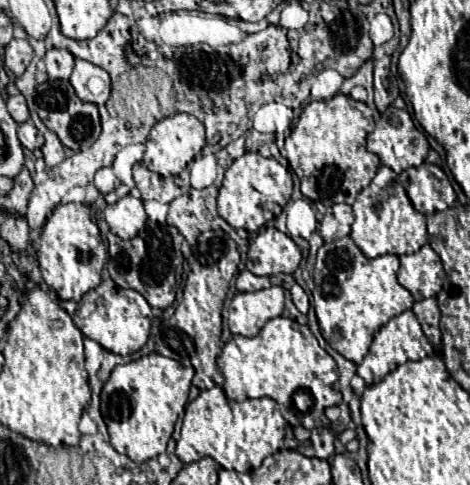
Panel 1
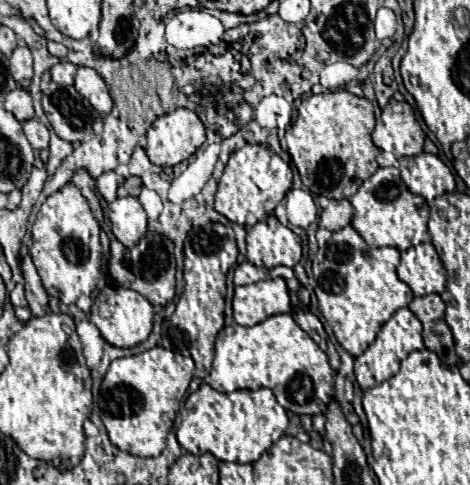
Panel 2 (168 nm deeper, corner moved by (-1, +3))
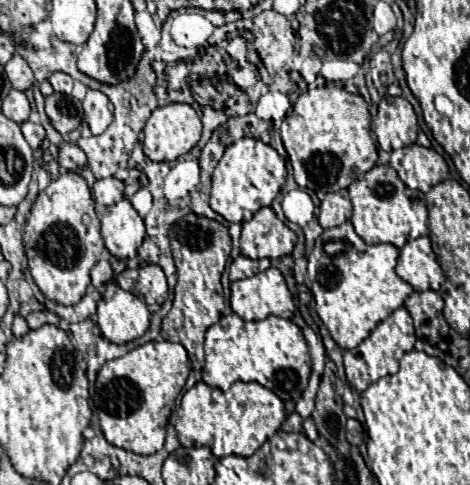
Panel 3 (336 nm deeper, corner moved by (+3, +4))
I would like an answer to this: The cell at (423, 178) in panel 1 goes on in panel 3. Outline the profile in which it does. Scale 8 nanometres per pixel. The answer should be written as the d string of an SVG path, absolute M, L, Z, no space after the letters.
M420 144L392 150L390 166L408 188L420 192L428 192L434 184L444 182L450 176L446 160L434 148L424 148Z

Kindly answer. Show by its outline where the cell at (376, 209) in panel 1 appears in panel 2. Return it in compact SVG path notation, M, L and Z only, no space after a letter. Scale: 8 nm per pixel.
M380 167L368 181L360 185L356 195L350 199L354 207L352 227L370 247L396 247L406 251L410 245L430 241L428 235L428 203L422 197L416 197L402 183L396 167Z

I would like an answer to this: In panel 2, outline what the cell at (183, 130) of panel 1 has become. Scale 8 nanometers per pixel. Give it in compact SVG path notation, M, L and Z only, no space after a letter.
M176 109L158 117L146 137L146 155L158 167L182 163L206 141L204 125L190 109Z

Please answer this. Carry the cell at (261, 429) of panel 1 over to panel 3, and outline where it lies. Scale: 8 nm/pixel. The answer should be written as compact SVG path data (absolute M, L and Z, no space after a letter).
M198 382L184 392L181 411L176 422L178 440L184 448L208 446L216 458L222 456L252 456L266 440L270 440L284 422L284 404L268 388L258 382L238 382L223 392L204 382Z

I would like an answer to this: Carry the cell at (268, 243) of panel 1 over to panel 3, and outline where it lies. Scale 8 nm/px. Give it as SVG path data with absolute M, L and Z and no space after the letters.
M260 208L252 220L242 224L240 252L248 258L282 258L292 252L296 234L274 214L272 208Z

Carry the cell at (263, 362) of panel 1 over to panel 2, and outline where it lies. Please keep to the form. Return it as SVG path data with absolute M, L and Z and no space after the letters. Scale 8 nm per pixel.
M272 315L254 327L228 325L216 337L216 357L208 383L220 393L234 393L238 389L256 391L260 387L272 389L278 403L294 415L324 415L334 395L334 369L328 355L302 331L292 315Z

